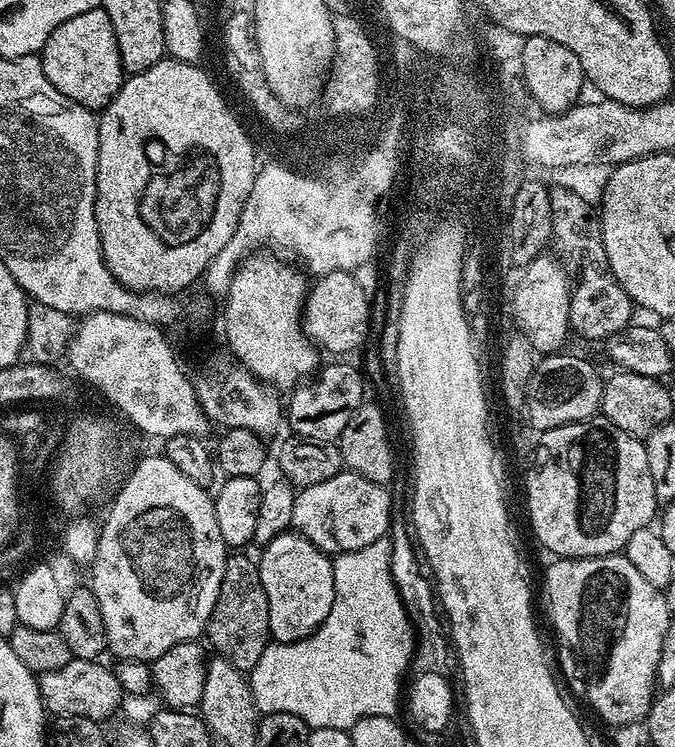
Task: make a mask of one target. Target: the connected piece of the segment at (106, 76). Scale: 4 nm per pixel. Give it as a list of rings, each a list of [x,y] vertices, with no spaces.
[[[103,7],[86,10],[86,14],[78,14],[78,18],[62,22],[62,26],[50,34],[39,57],[42,70],[46,78],[50,78],[54,90],[66,94],[66,98],[78,102],[83,108],[107,109],[126,76],[120,64],[114,26],[110,22],[110,14],[106,14]]]

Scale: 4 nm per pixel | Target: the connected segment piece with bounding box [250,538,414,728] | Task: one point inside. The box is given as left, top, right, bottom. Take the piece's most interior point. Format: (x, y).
(350, 667)

